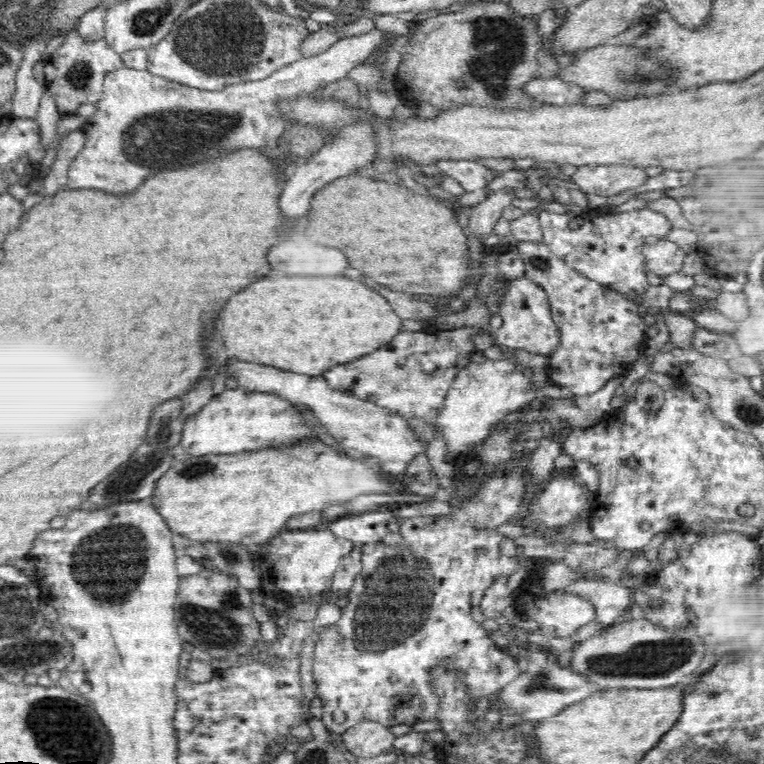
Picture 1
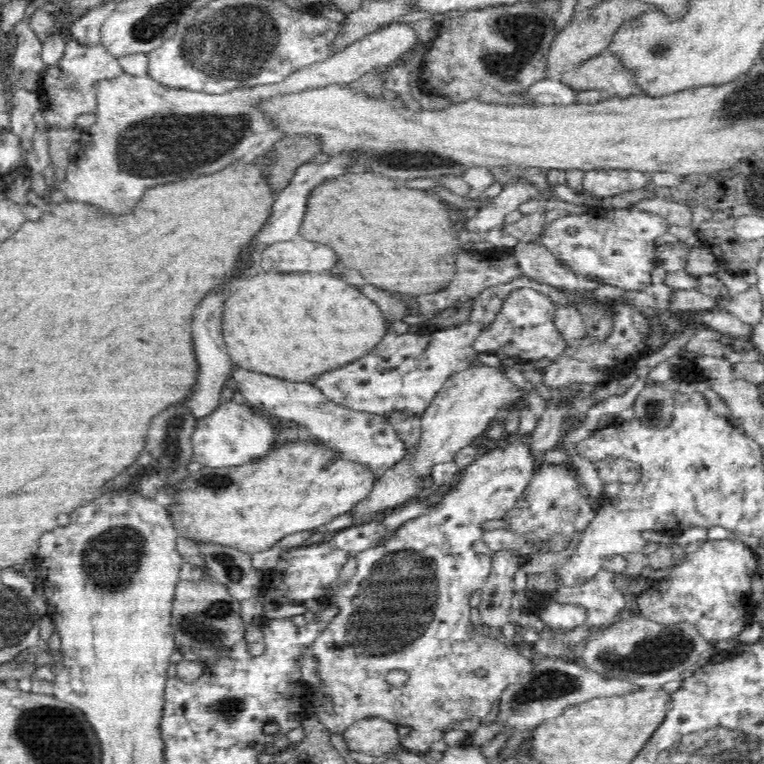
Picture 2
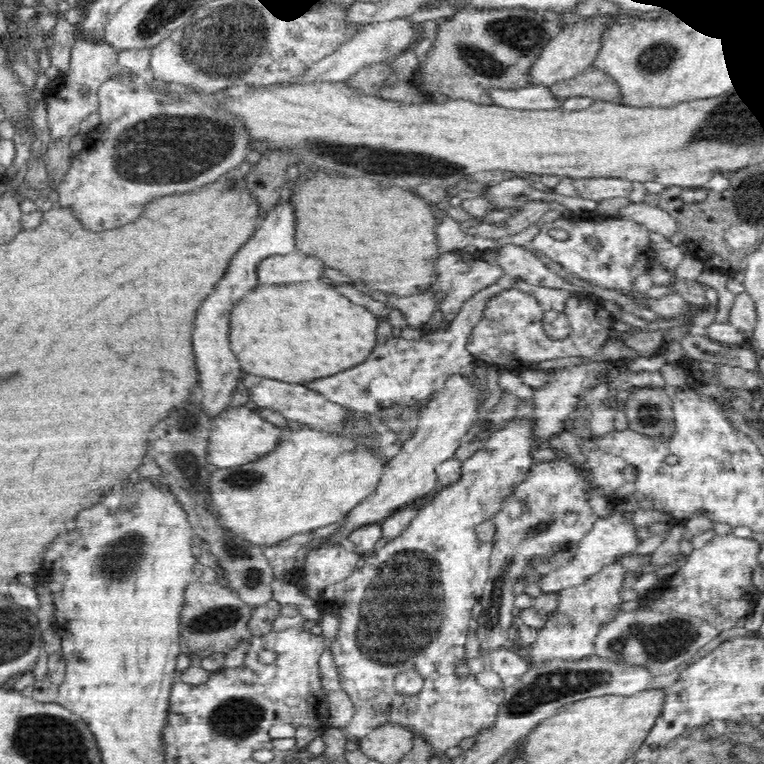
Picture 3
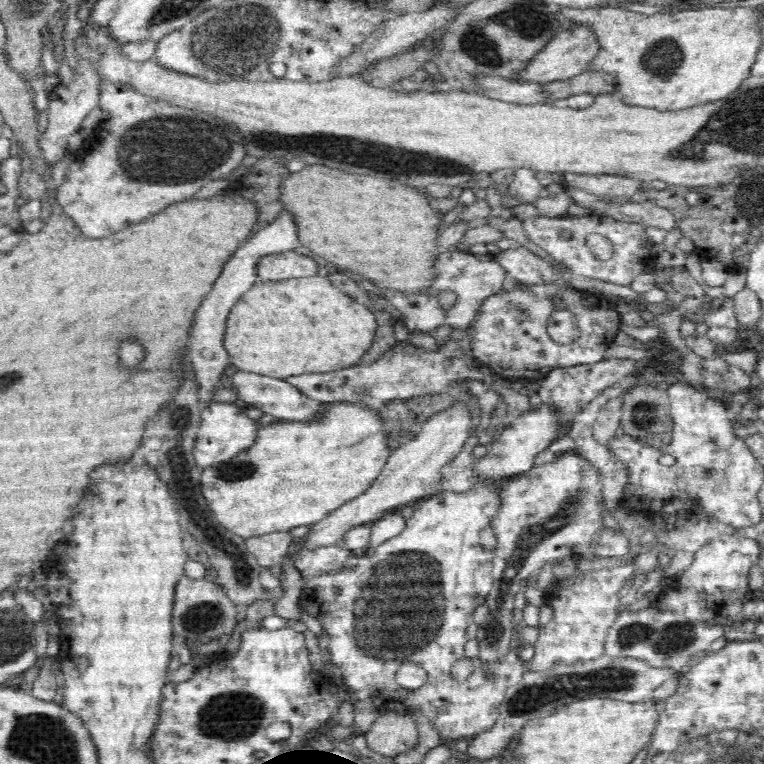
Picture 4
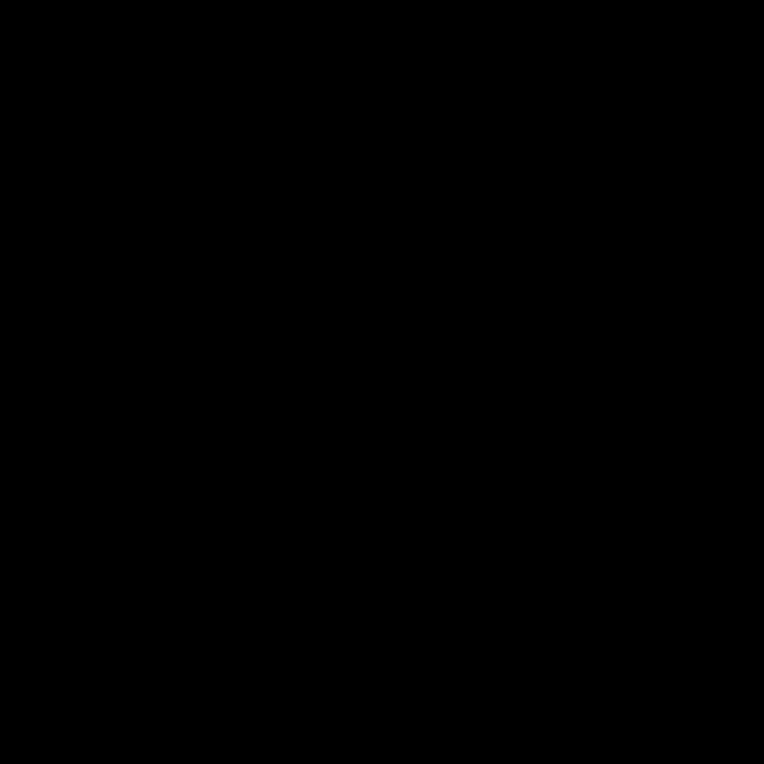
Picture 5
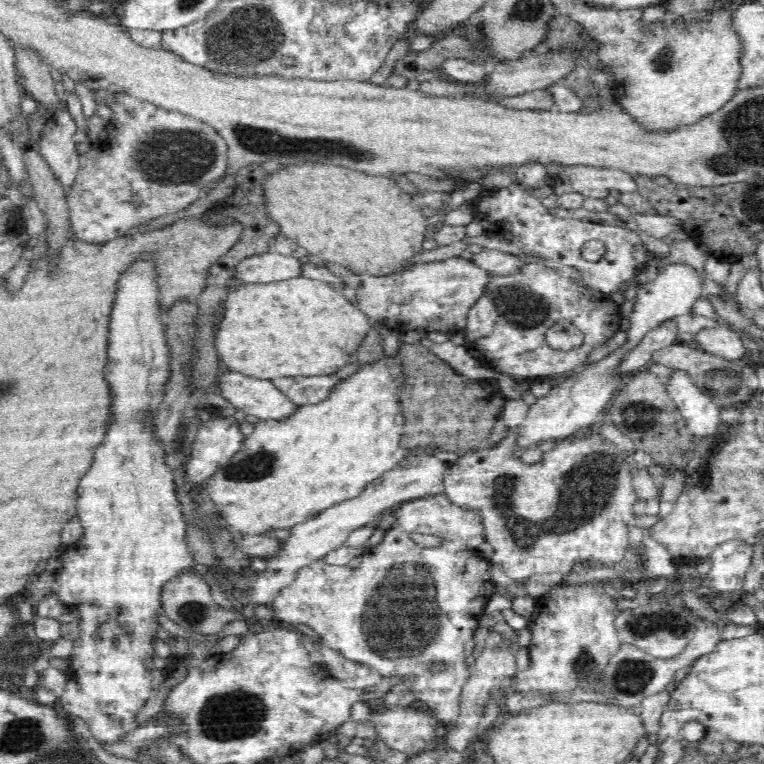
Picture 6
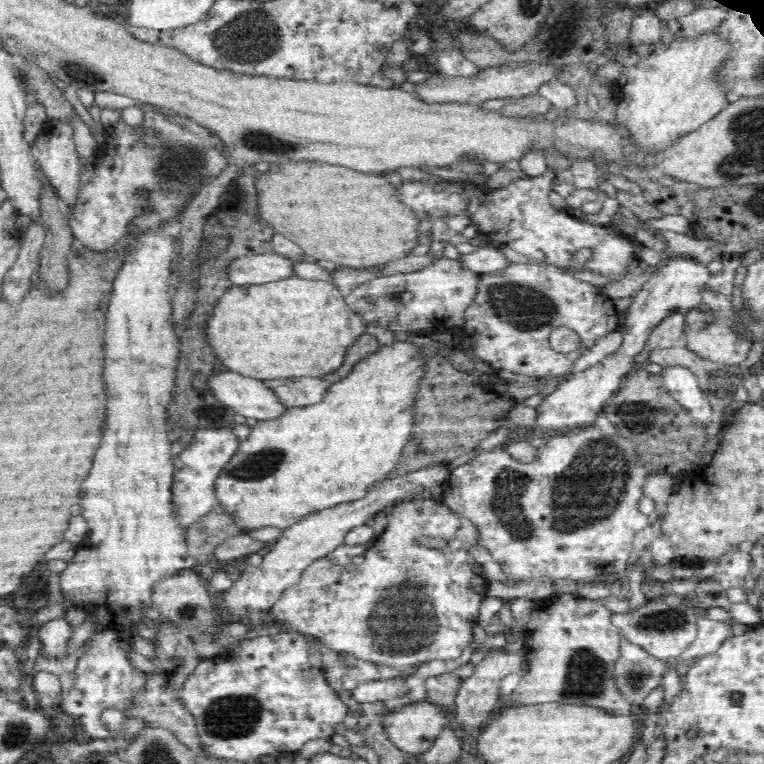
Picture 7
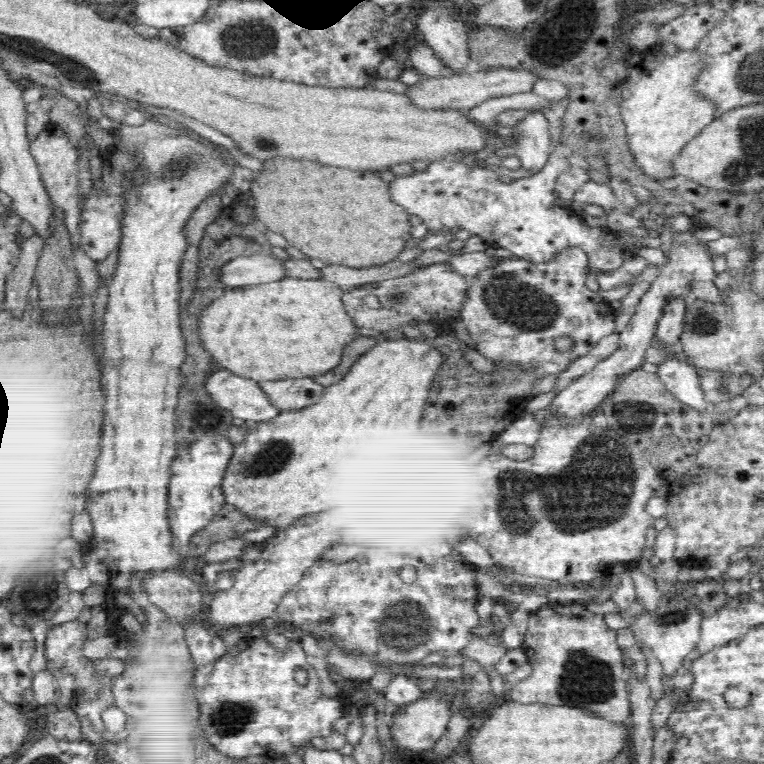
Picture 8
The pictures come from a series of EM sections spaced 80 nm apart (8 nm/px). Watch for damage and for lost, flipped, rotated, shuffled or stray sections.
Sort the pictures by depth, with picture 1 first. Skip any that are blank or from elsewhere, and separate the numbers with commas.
1, 2, 3, 4, 6, 7, 8

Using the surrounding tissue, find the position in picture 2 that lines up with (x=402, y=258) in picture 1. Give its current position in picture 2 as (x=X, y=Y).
(x=396, y=258)

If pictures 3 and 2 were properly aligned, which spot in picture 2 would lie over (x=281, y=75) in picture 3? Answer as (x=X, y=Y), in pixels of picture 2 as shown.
(x=296, y=77)

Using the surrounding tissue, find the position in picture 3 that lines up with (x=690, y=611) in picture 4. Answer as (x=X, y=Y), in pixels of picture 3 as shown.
(x=690, y=608)

